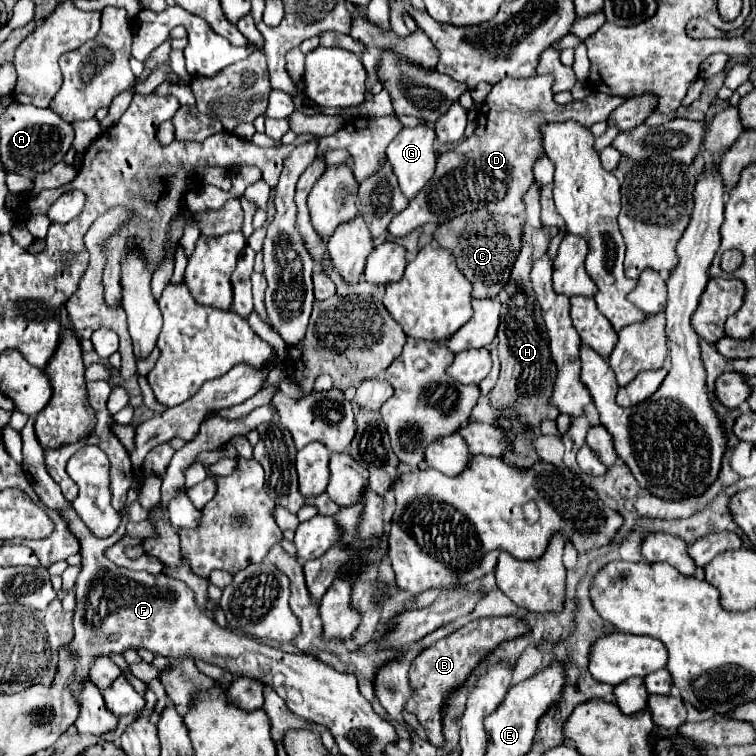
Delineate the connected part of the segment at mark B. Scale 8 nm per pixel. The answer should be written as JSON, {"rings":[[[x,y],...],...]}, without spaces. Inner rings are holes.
{"rings":[[[497,616],[497,618],[479,618],[473,622],[467,622],[465,626],[457,628],[455,632],[447,634],[445,638],[437,640],[433,646],[425,648],[415,660],[409,670],[409,680],[413,686],[413,696],[407,702],[405,710],[413,712],[419,720],[419,724],[425,728],[427,738],[435,746],[443,746],[441,736],[441,706],[445,704],[449,692],[463,684],[471,670],[503,640],[511,640],[519,634],[525,634],[529,628],[523,620],[515,616]]]}

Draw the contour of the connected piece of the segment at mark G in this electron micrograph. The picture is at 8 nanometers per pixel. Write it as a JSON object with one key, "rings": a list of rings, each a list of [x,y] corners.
{"rings":[[[429,122],[403,128],[387,148],[387,160],[399,178],[401,192],[411,200],[435,172],[435,130]]]}

